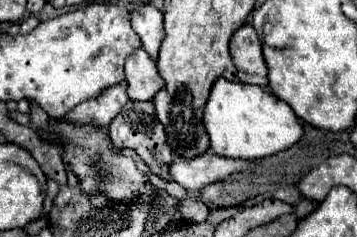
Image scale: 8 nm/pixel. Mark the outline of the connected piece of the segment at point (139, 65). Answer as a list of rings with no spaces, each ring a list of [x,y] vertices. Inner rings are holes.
[[[142,46],[126,60],[126,82],[132,100],[152,100],[154,94],[164,88],[164,78],[158,74],[156,60],[152,60]]]

